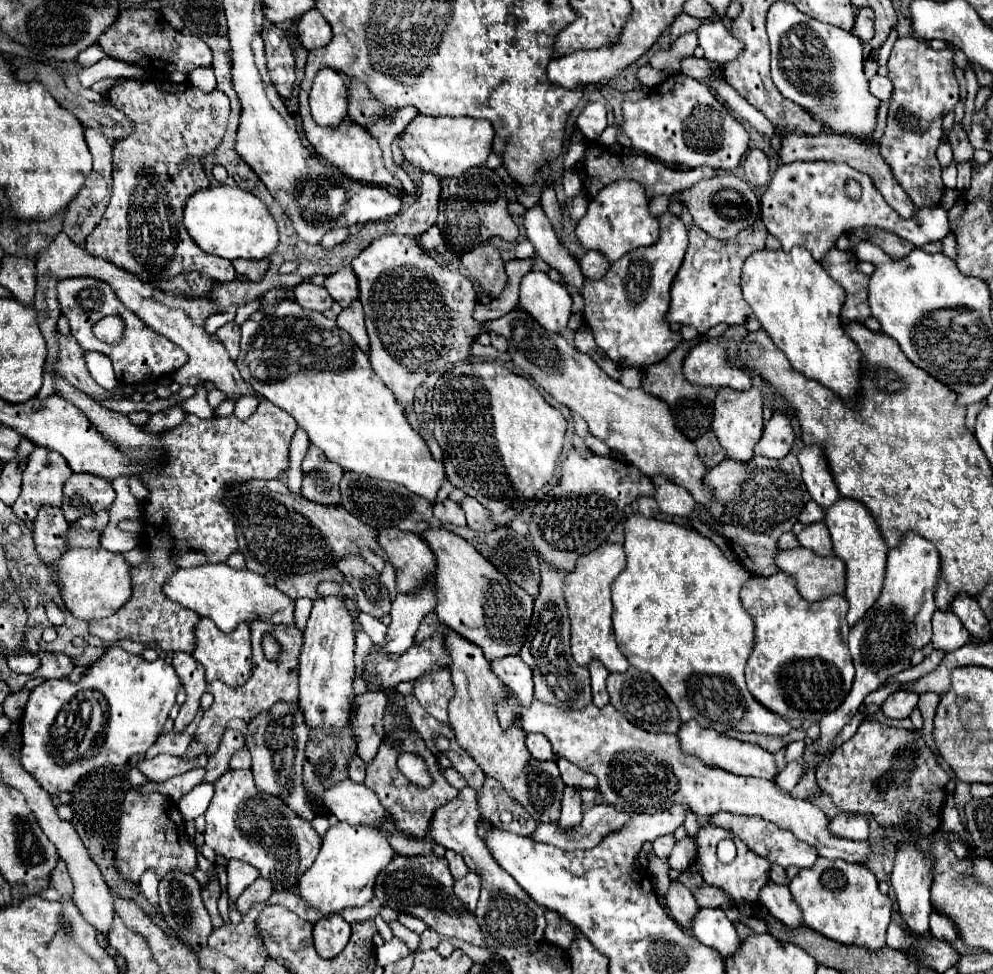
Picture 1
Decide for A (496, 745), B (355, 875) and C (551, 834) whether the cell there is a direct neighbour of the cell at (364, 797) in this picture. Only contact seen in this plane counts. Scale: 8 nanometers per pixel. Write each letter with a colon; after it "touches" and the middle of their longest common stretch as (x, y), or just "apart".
A: apart
B: touches (364, 824)
C: apart

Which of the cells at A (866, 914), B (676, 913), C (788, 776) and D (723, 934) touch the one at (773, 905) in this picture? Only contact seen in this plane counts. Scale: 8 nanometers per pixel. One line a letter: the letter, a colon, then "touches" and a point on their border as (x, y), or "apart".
A: touches (797, 904)
B: apart
C: apart
D: apart

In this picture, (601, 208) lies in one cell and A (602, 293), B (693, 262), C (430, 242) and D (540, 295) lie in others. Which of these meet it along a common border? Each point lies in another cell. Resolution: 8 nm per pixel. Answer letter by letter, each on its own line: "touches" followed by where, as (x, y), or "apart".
A: touches (642, 246)
B: apart
C: apart
D: apart

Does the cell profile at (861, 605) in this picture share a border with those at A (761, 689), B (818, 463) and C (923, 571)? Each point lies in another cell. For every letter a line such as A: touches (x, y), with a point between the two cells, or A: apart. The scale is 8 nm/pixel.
A: touches (847, 611)
B: touches (832, 504)
C: touches (880, 591)

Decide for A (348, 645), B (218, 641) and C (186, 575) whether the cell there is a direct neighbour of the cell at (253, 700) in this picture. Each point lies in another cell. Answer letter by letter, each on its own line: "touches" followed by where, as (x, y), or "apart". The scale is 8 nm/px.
A: touches (298, 668)
B: touches (252, 661)
C: touches (272, 623)

